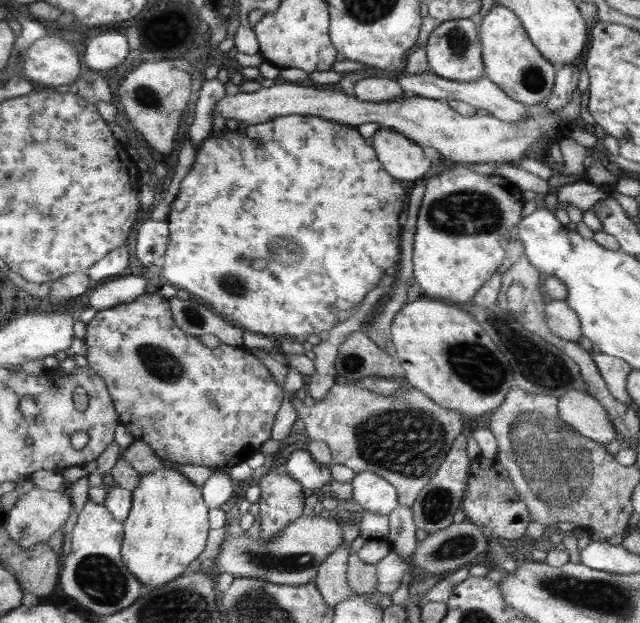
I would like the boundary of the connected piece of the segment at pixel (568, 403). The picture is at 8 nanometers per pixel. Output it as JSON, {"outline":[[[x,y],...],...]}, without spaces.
{"outline":[[[568,389],[558,403],[560,418],[582,436],[605,447],[616,438],[615,426],[598,399],[584,391]]]}

